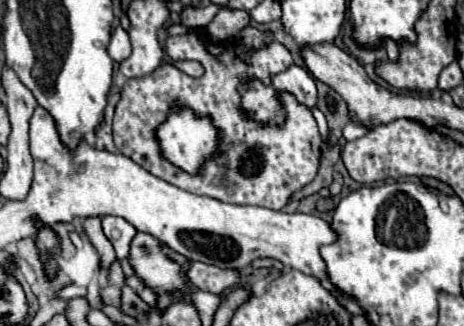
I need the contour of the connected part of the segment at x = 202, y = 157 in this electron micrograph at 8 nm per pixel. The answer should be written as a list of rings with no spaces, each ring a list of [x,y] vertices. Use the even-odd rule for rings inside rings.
[[[172,106],[168,110],[166,122],[162,122],[162,126],[158,126],[156,138],[158,138],[158,148],[160,148],[162,158],[172,162],[186,174],[198,174],[198,170],[202,170],[202,166],[214,154],[218,154],[220,130],[214,126],[214,122],[210,122],[210,118],[198,116],[198,114],[194,114],[194,110],[184,108],[184,106]]]

